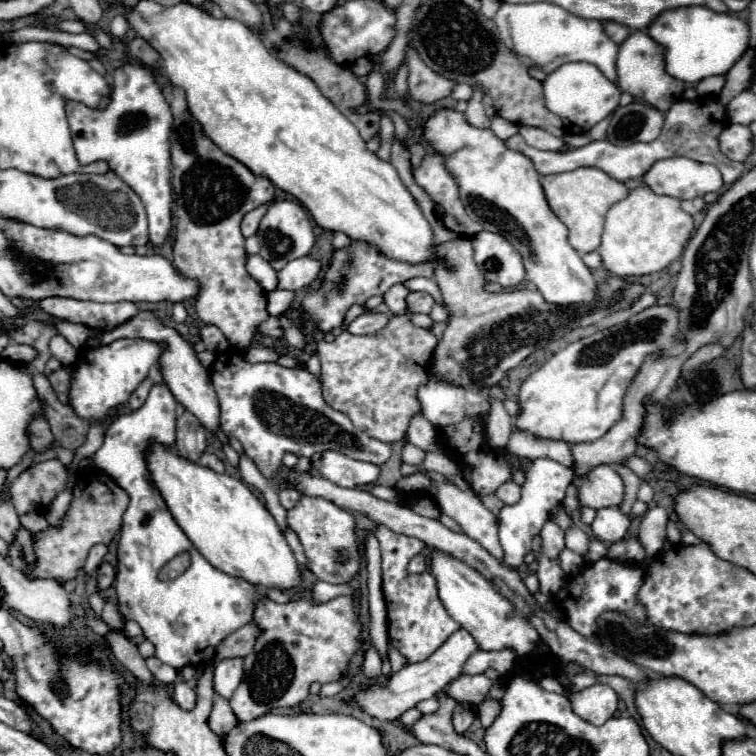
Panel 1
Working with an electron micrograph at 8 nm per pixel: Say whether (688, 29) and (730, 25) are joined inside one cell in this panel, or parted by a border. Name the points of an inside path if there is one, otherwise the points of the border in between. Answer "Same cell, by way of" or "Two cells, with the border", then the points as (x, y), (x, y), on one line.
Same cell, by way of (709, 29)

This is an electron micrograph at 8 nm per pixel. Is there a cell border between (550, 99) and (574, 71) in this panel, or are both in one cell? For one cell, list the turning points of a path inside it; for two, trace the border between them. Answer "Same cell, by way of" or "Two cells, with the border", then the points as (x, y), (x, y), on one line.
Same cell, by way of (561, 86)

